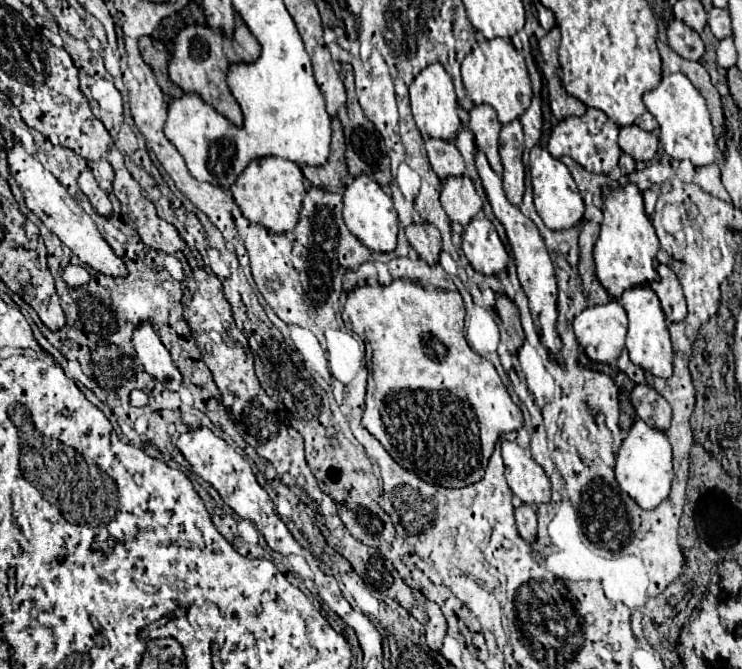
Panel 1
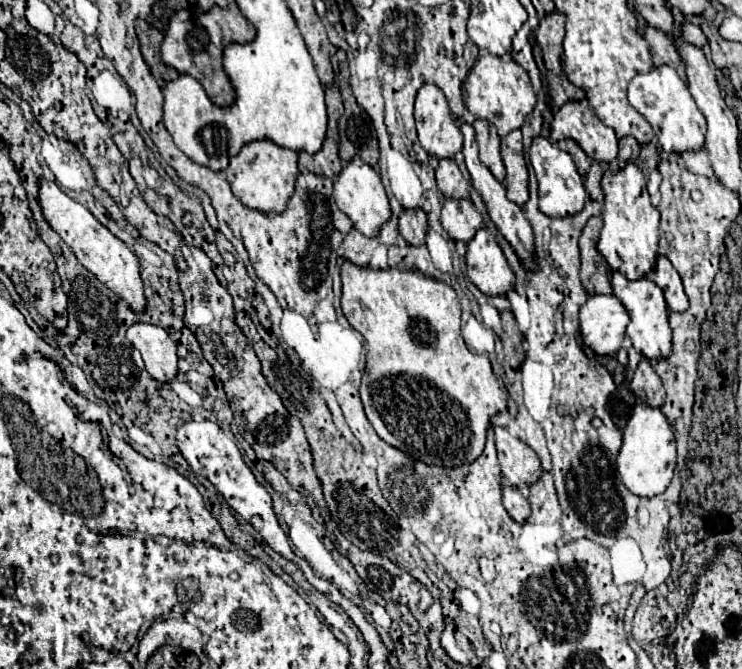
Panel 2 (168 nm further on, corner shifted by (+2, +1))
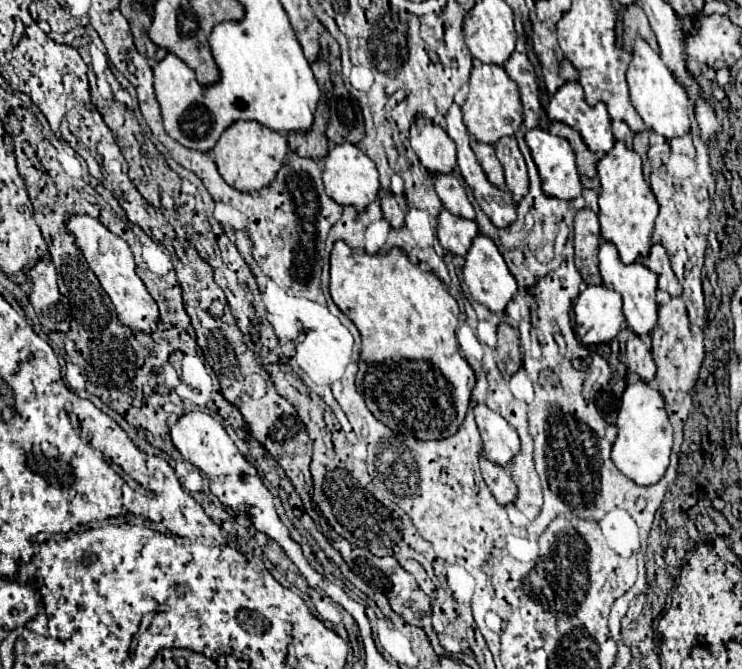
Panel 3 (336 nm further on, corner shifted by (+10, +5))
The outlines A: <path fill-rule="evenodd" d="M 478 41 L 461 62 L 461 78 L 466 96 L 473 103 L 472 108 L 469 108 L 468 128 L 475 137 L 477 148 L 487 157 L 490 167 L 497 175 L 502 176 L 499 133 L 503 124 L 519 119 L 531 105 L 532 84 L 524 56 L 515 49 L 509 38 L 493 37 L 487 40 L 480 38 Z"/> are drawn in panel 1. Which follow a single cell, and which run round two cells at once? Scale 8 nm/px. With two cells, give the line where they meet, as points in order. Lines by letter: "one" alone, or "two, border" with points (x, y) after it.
A: two, border (473, 105), (480, 103), (489, 104), (495, 110), (497, 118), (503, 123)

